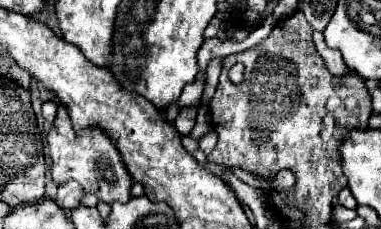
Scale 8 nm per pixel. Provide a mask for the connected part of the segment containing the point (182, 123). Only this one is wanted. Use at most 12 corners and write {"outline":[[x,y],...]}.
{"outline":[[199,103],[183,107],[175,119],[181,135],[189,135]]}

